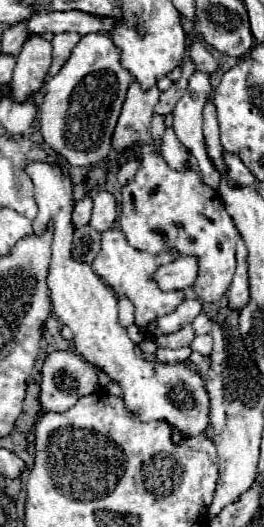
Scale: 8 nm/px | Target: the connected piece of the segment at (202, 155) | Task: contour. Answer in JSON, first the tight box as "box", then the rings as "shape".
{"box":[173,72,221,190],"shape":[[[193,72],[183,98],[173,108],[173,130],[179,142],[197,158],[203,182],[213,190],[217,190],[221,176],[215,170],[215,166],[211,166],[211,160],[207,158],[203,130],[201,130],[203,124],[201,112],[209,94],[211,94],[211,84],[207,74]]]}

